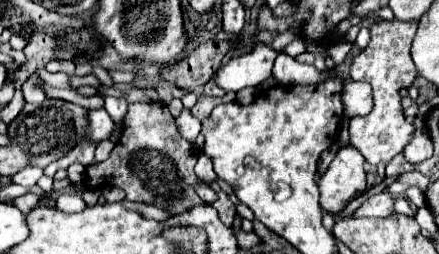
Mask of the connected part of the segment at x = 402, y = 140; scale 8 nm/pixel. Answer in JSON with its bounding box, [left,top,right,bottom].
[349,21,419,165]

